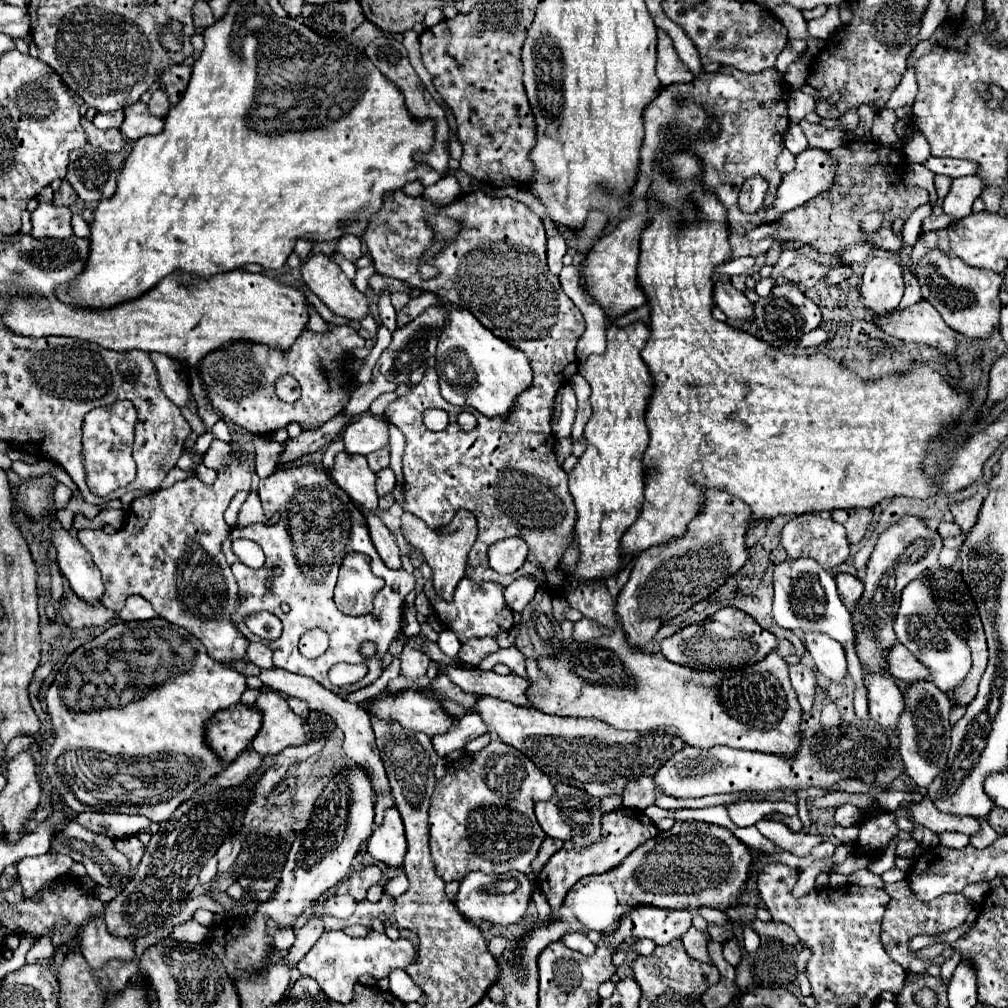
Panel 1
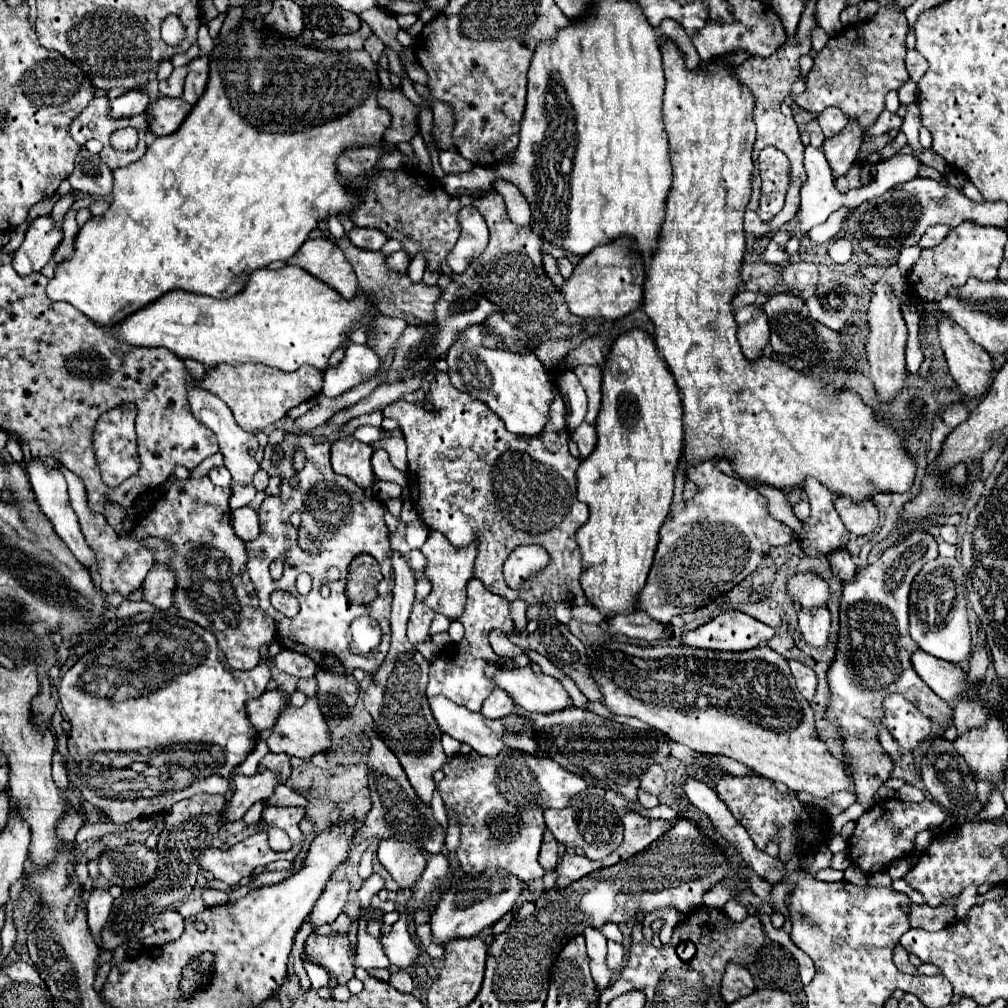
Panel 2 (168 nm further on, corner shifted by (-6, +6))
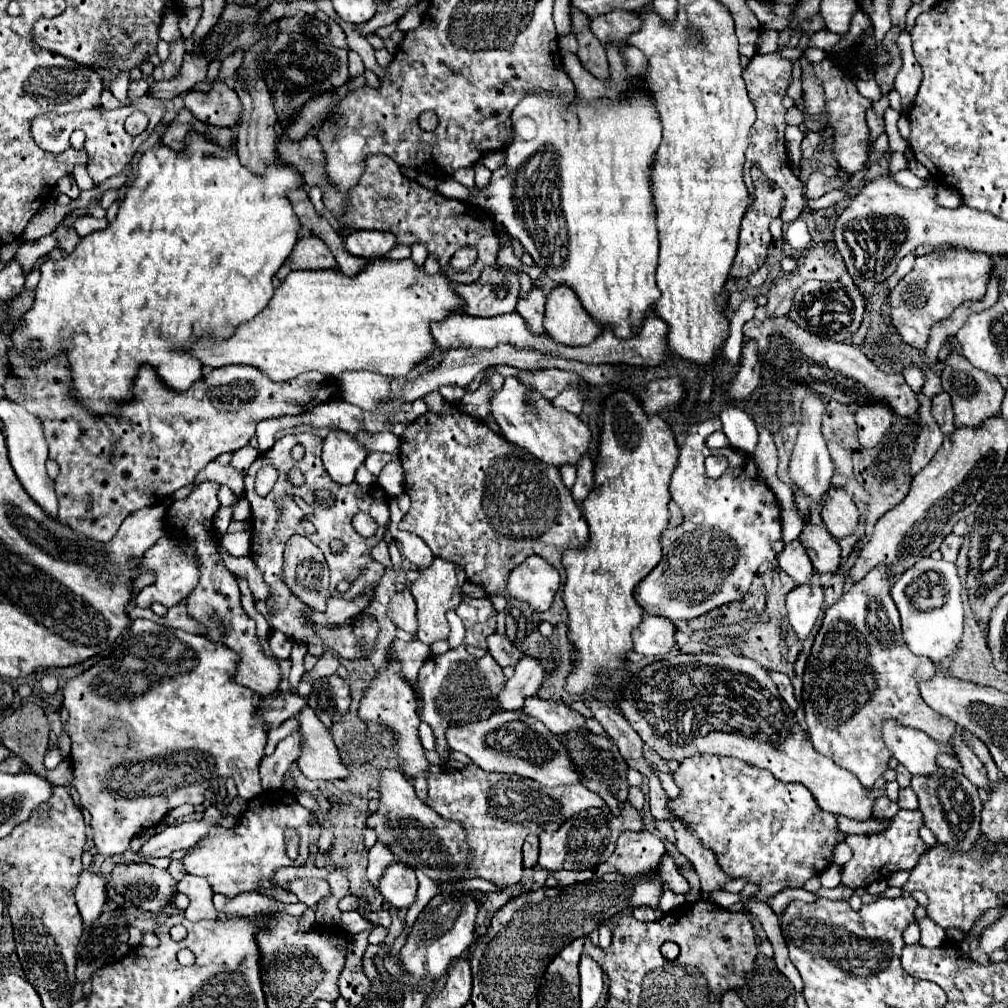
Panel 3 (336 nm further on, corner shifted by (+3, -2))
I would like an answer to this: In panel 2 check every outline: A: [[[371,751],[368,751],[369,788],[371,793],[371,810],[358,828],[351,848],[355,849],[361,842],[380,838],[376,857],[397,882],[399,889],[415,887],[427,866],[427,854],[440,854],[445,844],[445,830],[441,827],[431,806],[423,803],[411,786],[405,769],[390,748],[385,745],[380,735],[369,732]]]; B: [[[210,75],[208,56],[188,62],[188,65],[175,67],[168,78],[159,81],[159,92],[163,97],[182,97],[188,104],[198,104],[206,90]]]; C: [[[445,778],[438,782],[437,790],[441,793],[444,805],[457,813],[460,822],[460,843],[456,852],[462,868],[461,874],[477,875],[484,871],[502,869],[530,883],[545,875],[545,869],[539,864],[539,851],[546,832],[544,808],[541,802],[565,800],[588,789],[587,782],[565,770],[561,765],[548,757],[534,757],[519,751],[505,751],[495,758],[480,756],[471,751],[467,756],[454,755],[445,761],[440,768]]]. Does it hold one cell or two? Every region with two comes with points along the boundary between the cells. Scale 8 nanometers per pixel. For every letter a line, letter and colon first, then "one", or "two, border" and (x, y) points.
A: two, border (381, 841), (389, 837), (401, 841), (409, 841), (426, 854)
B: two, border (188, 65), (183, 81), (182, 96)
C: one

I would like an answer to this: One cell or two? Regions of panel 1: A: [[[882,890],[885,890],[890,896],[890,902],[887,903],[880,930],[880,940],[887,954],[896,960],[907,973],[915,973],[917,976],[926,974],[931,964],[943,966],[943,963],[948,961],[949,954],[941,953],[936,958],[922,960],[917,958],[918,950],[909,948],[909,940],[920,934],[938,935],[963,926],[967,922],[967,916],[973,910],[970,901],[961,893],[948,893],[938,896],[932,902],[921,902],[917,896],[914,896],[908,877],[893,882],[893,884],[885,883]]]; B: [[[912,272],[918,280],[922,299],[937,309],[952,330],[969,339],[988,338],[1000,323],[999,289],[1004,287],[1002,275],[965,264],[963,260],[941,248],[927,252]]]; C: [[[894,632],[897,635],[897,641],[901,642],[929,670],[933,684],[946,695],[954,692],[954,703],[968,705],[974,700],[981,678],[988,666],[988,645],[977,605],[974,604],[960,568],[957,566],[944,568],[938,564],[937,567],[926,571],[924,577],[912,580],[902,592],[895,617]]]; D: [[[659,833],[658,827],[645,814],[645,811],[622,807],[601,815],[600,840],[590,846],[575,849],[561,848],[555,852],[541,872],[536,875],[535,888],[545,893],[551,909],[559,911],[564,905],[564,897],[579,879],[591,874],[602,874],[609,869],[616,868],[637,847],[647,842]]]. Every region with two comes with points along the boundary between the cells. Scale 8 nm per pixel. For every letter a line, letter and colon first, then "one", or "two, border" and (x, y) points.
A: one
B: one
C: two, border (924, 576), (937, 608), (948, 626), (968, 647), (971, 655), (970, 669), (954, 691)
D: one

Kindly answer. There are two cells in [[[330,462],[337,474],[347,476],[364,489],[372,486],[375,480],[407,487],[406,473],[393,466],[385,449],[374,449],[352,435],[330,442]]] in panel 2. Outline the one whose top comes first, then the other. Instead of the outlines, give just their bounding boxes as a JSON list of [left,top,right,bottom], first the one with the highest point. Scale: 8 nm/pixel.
[[330,436,376,488],[371,448,407,487]]

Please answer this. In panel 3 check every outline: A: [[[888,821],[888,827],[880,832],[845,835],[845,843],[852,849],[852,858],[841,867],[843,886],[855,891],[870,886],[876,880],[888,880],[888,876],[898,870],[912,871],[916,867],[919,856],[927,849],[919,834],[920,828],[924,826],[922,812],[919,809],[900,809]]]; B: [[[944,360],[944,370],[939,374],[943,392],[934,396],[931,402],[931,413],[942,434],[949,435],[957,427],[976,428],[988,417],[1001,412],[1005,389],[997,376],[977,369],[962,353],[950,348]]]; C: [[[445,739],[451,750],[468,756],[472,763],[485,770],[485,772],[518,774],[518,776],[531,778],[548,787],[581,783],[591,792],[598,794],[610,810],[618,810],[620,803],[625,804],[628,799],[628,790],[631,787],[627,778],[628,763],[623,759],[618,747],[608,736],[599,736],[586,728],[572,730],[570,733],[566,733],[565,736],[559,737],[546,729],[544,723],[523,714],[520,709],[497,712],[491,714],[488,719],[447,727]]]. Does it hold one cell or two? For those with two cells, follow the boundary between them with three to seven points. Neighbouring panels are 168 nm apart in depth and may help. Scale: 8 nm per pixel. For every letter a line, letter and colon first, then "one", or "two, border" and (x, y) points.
A: one
B: two, border (943, 391), (950, 396), (953, 422), (957, 426)
C: two, border (559, 737), (561, 746), (579, 775), (580, 782)

